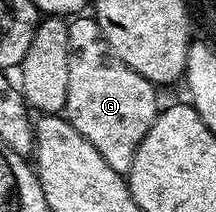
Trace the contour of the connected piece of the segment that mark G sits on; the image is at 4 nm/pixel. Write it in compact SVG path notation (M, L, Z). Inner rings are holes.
M76 17L68 24L70 33L70 86L62 115L98 153L110 169L126 173L134 165L142 137L150 133L158 114L157 88L130 65L126 65L104 40L102 29L95 18Z

